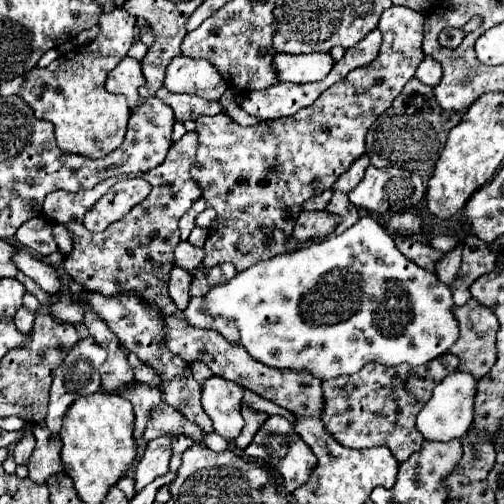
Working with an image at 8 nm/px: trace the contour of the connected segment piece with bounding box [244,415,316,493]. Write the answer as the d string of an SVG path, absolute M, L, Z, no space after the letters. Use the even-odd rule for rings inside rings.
M270 415L266 419L266 423L258 429L258 433L254 435L252 443L244 449L244 453L252 459L262 461L264 465L272 467L274 471L278 471L278 475L284 481L284 491L292 493L294 489L298 489L300 485L304 485L312 473L312 469L316 467L316 457L310 451L310 447L300 439L300 435L294 431L292 423L286 421L286 417L282 415Z

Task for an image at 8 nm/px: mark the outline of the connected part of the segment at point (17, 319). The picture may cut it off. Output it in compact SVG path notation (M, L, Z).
M24 305L18 307L18 313L14 315L14 323L16 323L18 331L22 331L22 333L30 333L32 327L34 327L34 317L36 317L36 315L34 315L30 309L26 309Z

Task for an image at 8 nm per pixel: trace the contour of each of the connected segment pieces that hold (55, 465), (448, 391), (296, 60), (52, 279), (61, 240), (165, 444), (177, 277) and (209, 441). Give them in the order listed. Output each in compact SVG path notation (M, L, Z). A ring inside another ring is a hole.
M36 423L32 427L34 435L36 435L36 449L32 451L30 463L28 463L28 477L34 483L44 483L50 475L60 473L62 471L62 463L60 463L60 439L58 435L54 435L54 439L50 439L50 431L46 431L46 423Z
M454 371L440 383L440 397L430 397L430 401L424 405L424 409L418 413L416 427L428 441L452 441L460 439L472 419L474 419L474 397L476 397L478 381L470 373Z
M278 53L274 65L278 69L280 81L312 83L324 79L330 73L334 59L330 57L330 53L304 53L304 55Z
M16 249L14 263L18 265L18 269L22 273L32 277L40 285L40 289L48 291L50 295L58 295L58 291L64 291L64 287L62 287L62 283L58 279L58 273L56 273L56 269L52 265L42 263L40 259L36 259L30 253L20 251L20 249Z
M56 223L56 229L54 229L54 237L56 237L56 243L58 243L58 249L68 255L70 253L70 247L72 247L72 239L70 239L70 231L66 231L66 225L62 223Z
M162 435L150 441L144 451L144 457L136 467L136 491L154 481L158 475L166 475L170 457L172 457L172 435Z
M180 267L172 269L170 281L168 281L168 295L180 311L184 311L190 303L190 295L188 295L190 281L192 281L192 277L190 277L190 273L186 273L186 269L180 269Z
M210 433L210 435L206 437L206 447L212 449L212 451L222 453L224 449L228 449L228 441L226 441L224 437L220 437L218 433Z

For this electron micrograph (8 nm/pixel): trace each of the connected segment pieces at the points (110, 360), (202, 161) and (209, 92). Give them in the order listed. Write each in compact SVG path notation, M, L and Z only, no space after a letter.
M86 311L86 319L84 319L86 329L90 331L90 335L106 349L108 357L100 367L100 375L102 375L102 387L106 391L118 389L122 385L130 385L134 383L134 375L132 375L132 367L126 359L126 351L122 349L122 345L118 343L118 337L114 333L110 333L106 329L106 325L102 323L102 319L98 319L98 315L90 315L90 311Z
M396 5L386 9L378 23L378 29L384 37L380 55L370 65L350 71L342 81L338 81L324 95L320 95L314 105L298 111L296 115L290 115L286 119L260 121L252 127L238 125L226 113L218 113L214 117L200 117L196 121L200 145L190 175L196 183L200 183L206 205L218 213L216 225L214 229L210 229L208 239L204 243L204 267L214 267L218 263L228 261L238 271L246 271L258 261L290 253L298 247L298 241L292 237L292 227L296 223L294 219L302 211L302 203L330 189L336 179L346 173L358 157L366 153L366 133L370 125L392 105L396 95L414 77L418 65L422 63L422 25L424 13Z
M174 57L166 69L164 87L170 93L190 93L204 99L220 99L228 89L220 73L206 59Z

